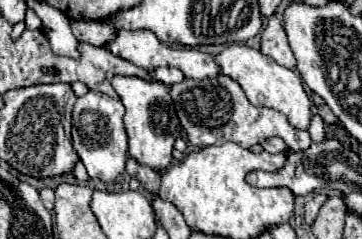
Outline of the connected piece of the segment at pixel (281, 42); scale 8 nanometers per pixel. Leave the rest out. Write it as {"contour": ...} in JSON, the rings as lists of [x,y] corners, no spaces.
{"contour":[[[277,17],[269,19],[267,29],[261,35],[261,53],[267,57],[273,57],[279,65],[283,65],[287,69],[295,69],[295,55],[289,47],[283,25]]]}

